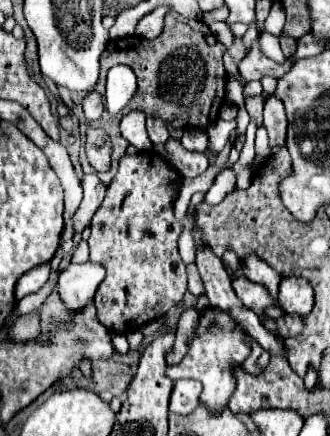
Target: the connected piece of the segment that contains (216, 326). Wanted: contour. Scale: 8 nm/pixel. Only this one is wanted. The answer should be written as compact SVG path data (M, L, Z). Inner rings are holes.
M208 308L200 316L196 334L190 340L188 354L182 358L182 362L178 366L168 366L166 376L173 381L191 378L200 380L204 386L200 404L214 416L220 416L220 412L226 408L228 398L232 396L234 386L236 386L236 380L232 376L232 364L244 362L246 356L250 354L250 348L244 342L244 336L246 336L244 330L238 324L234 324L234 320L230 318L228 312L220 312L218 308Z

